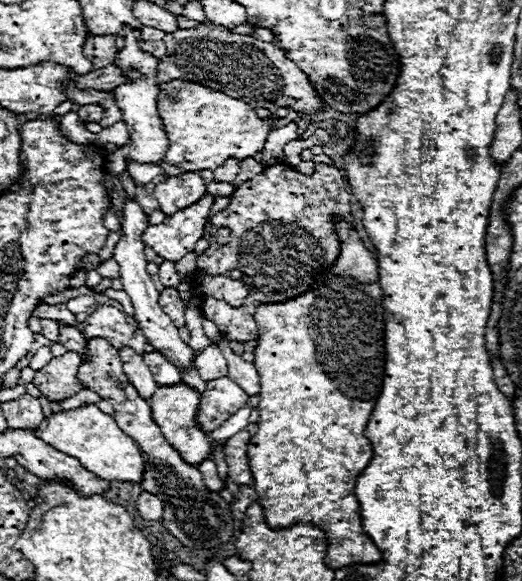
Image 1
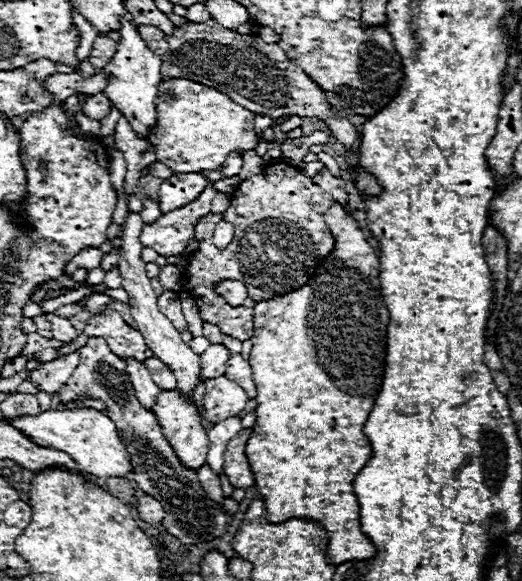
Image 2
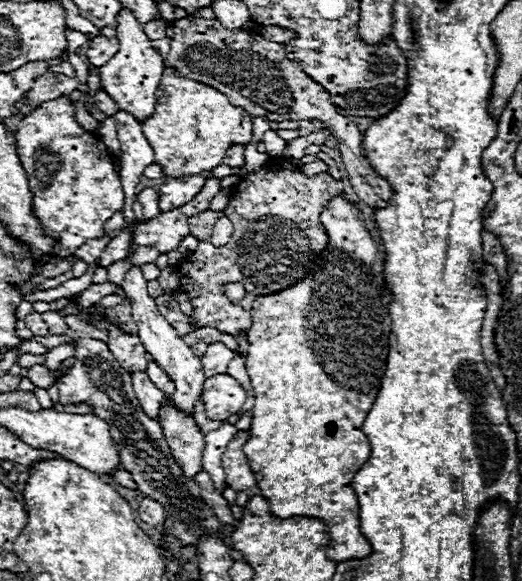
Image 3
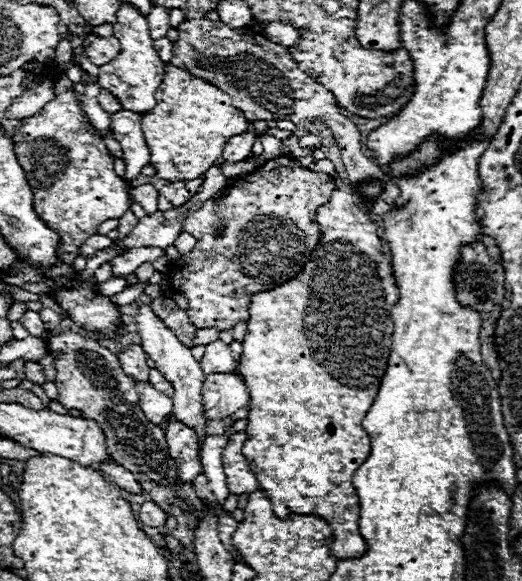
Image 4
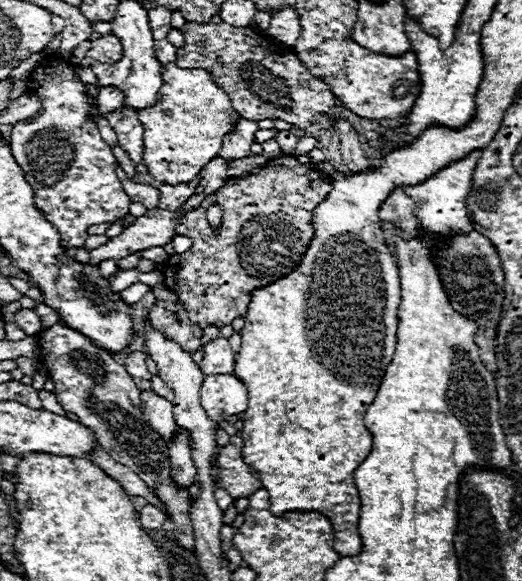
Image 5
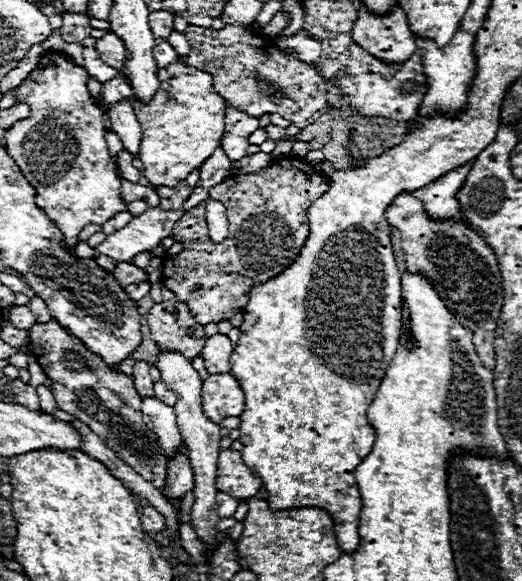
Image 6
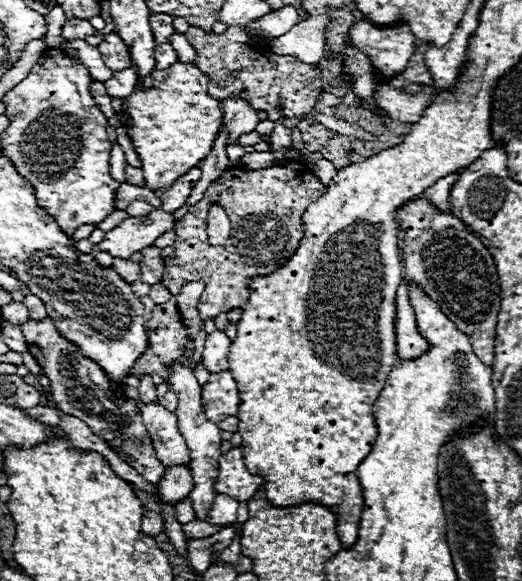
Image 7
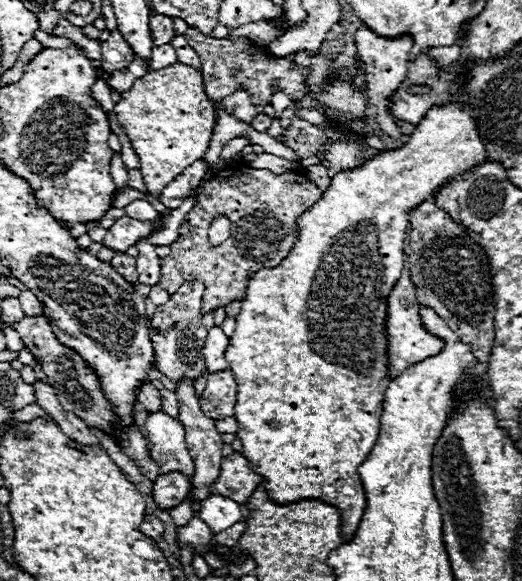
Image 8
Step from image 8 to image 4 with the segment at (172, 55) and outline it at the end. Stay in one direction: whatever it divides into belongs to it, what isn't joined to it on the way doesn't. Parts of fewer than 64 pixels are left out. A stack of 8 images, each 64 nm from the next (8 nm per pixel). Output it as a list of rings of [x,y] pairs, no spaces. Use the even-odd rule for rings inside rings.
[[[160,38],[160,40],[154,40],[154,46],[156,46],[156,52],[160,54],[160,58],[164,62],[168,62],[172,58],[172,42],[168,38]]]

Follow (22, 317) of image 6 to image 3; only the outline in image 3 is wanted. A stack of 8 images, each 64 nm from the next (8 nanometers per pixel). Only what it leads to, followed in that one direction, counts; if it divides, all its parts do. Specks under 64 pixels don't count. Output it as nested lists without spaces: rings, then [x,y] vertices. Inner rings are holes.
[[[34,312],[34,314],[26,316],[26,318],[24,318],[24,322],[28,324],[28,328],[32,330],[32,334],[34,334],[34,336],[46,336],[46,334],[48,334],[48,326],[46,326],[46,322],[42,320],[42,316],[40,316],[38,312]]]

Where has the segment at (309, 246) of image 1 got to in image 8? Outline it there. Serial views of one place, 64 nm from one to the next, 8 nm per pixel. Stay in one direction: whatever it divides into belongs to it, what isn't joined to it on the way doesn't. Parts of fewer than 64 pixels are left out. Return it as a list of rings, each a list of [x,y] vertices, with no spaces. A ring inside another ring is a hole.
[[[236,164],[220,170],[216,178],[204,184],[194,208],[186,214],[178,228],[178,240],[170,246],[170,254],[162,258],[162,274],[158,286],[174,294],[184,282],[198,280],[206,284],[202,298],[202,314],[224,308],[234,300],[244,302],[246,286],[252,274],[262,268],[278,266],[298,240],[298,218],[322,196],[322,190],[306,178],[304,170],[274,174]],[[216,214],[232,222],[230,238],[220,246],[210,246],[208,228]]]

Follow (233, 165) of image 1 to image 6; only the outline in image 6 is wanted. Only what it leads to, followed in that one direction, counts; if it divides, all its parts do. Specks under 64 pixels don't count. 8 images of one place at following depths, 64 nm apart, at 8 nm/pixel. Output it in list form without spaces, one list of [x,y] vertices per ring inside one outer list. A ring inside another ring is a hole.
[[[228,104],[228,118],[226,118],[226,132],[222,138],[222,150],[224,154],[234,162],[244,158],[248,152],[248,136],[258,130],[258,118],[252,118],[234,106]]]

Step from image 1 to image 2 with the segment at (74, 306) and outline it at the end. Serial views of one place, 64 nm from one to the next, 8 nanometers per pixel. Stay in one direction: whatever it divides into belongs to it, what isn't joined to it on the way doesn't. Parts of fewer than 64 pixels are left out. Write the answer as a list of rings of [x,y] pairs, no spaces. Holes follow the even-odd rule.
[[[90,294],[90,296],[84,296],[82,298],[82,304],[84,304],[84,310],[88,310],[90,314],[96,314],[100,312],[112,298],[106,296],[106,294]]]

